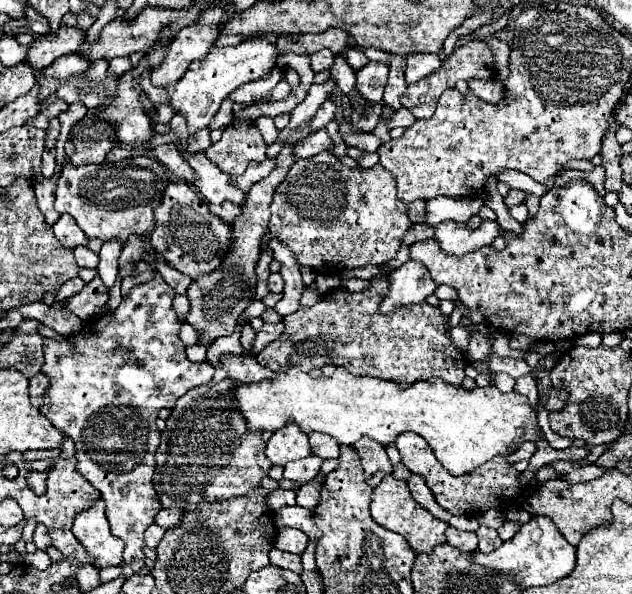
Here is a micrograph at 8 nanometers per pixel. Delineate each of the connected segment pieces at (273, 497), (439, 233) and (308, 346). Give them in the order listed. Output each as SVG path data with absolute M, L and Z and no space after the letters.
M276 489L276 491L268 493L266 505L268 505L268 509L272 509L272 511L278 511L278 509L284 507L284 505L296 505L296 491Z
M482 219L480 226L468 231L464 223L444 221L434 227L434 239L438 241L440 249L450 255L464 255L468 251L475 251L489 246L498 237L500 225L492 219Z
M374 277L372 285L360 293L346 289L328 291L316 305L300 307L296 313L284 317L284 333L256 355L260 365L278 371L290 365L302 371L312 371L326 363L342 365L354 375L370 375L410 385L418 379L440 377L458 387L464 379L466 357L448 337L448 319L440 309L428 303L410 305L400 313L384 317L378 311L380 293L388 289L388 277Z

